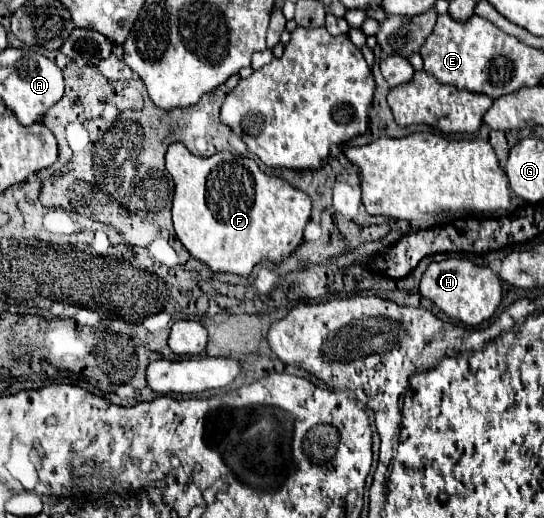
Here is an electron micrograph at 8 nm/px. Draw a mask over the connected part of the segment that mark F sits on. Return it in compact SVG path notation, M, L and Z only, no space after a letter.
M181 142L169 146L165 168L173 176L173 224L187 252L213 272L249 276L261 260L283 262L303 242L311 200L289 182L265 174L251 158L219 152L209 158L191 154Z

